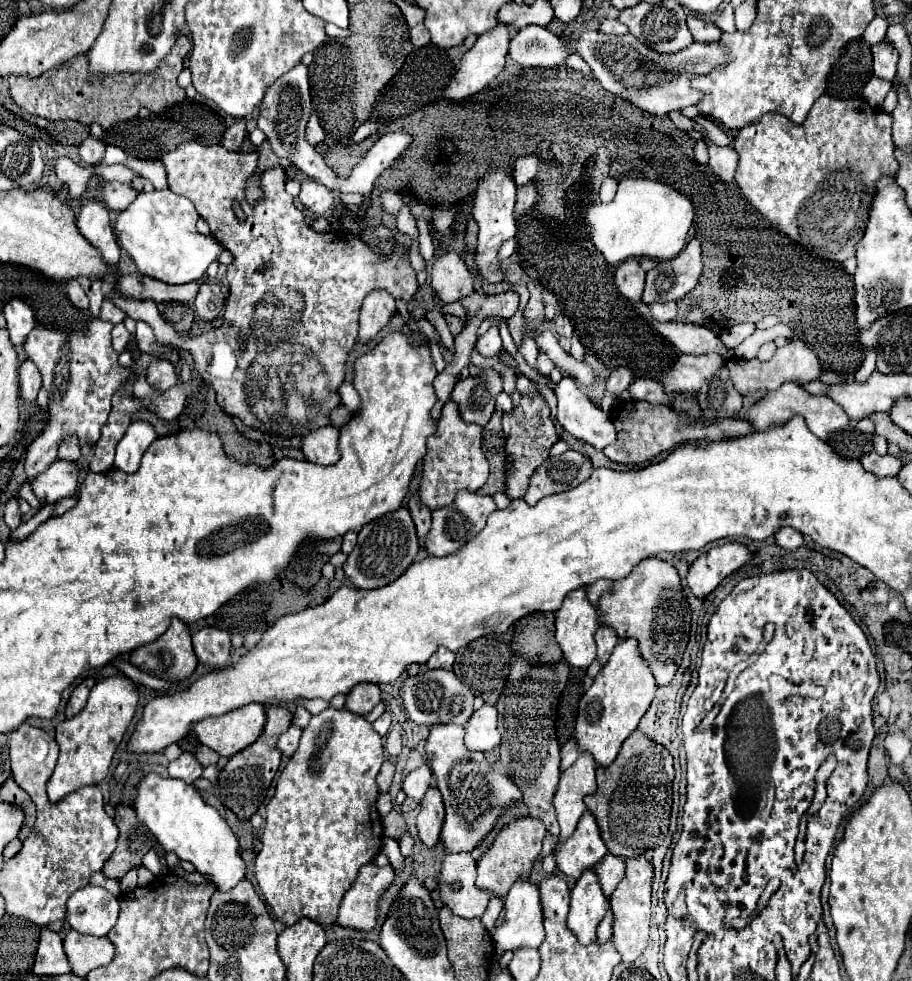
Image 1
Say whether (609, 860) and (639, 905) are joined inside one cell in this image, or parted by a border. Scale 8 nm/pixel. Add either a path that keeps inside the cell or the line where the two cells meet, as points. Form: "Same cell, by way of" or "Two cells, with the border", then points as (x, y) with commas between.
Two cells, with the border (609, 898), (616, 890), (618, 883), (624, 878), (624, 859)

